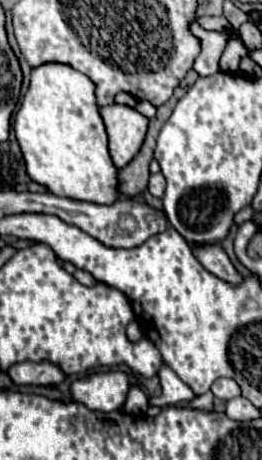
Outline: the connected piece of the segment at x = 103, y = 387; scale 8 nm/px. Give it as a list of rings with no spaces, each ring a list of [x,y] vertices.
[[[96,372],[72,382],[70,400],[94,412],[112,412],[124,406],[128,382],[132,384],[134,380],[124,372]]]

